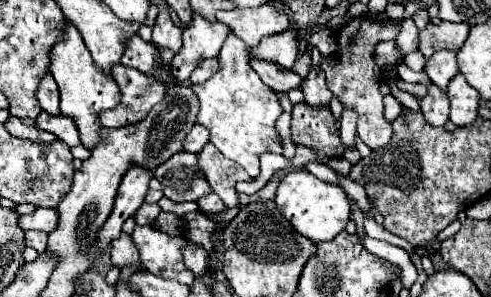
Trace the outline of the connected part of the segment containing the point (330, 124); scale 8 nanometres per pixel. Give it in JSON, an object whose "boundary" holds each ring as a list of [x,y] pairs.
{"boundary":[[[295,104],[291,112],[291,138],[295,144],[323,152],[327,158],[343,156],[345,152],[339,138],[339,120],[333,118],[329,106]]]}

